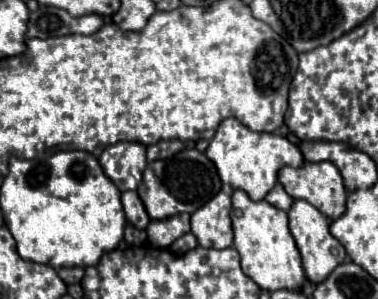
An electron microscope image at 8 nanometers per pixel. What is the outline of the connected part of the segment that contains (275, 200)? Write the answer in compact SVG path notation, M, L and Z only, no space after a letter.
M278 182L278 184L268 192L266 200L268 200L272 206L280 208L280 210L288 210L288 208L292 206L292 202L294 202L294 198L286 194L286 190L282 188L282 184L280 184L280 182Z

